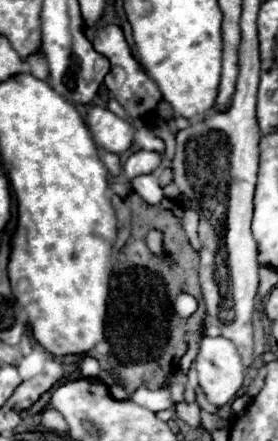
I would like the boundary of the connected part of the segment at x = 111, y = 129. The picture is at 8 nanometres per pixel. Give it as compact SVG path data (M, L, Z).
M93 106L87 114L87 124L93 134L93 140L107 152L127 152L133 142L133 126L123 118L115 116L111 110Z

